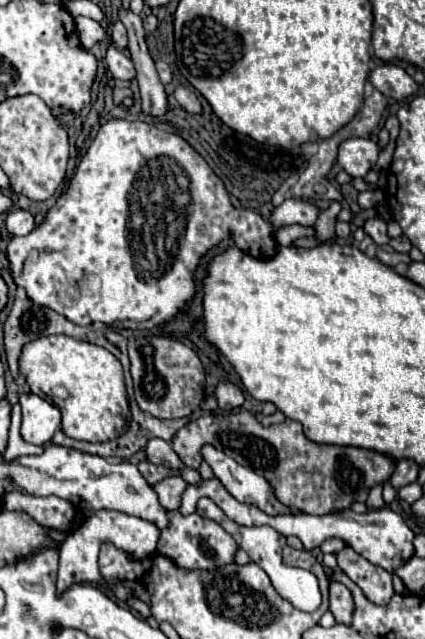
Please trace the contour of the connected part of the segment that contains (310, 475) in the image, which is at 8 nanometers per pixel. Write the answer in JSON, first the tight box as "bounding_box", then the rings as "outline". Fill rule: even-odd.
{"bounding_box":[171,410,395,514],"outline":[[[239,410],[237,414],[203,414],[183,426],[171,442],[179,458],[195,470],[203,462],[199,454],[203,444],[213,444],[241,466],[263,476],[281,504],[291,510],[307,510],[309,514],[331,514],[351,508],[353,502],[365,502],[369,490],[377,482],[387,482],[395,468],[395,460],[373,450],[311,442],[295,420],[263,426],[249,410]]]}

